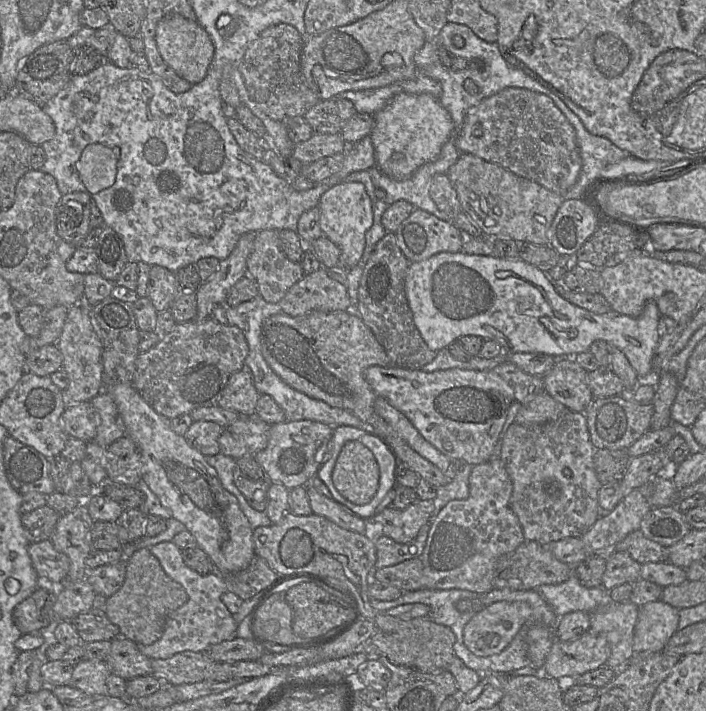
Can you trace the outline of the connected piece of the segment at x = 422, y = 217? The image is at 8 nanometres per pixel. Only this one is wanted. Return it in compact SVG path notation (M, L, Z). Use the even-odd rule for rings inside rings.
M415 208L394 232L397 244L410 262L419 262L441 252L462 251L458 226Z

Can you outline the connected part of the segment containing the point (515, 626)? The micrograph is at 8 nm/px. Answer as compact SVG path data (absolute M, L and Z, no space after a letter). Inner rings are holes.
M499 601L478 610L463 630L465 646L476 656L488 657L503 651L530 616L530 607L521 601Z

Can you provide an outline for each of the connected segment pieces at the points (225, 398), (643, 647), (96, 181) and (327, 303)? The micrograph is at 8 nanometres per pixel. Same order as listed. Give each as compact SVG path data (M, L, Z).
M244 365L229 378L218 406L240 416L254 416L259 397L250 368Z
M661 600L639 607L633 635L633 653L661 652L678 631L679 610Z
M100 143L87 145L76 162L76 169L87 193L103 191L116 181L119 147L108 147Z
M321 267L305 274L278 304L282 313L296 317L310 311L347 311L350 298L345 285L332 279L327 269Z

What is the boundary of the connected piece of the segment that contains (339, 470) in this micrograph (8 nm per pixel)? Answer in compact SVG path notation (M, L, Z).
M357 440L345 443L332 471L332 481L350 502L369 503L379 485L379 467L371 450Z

